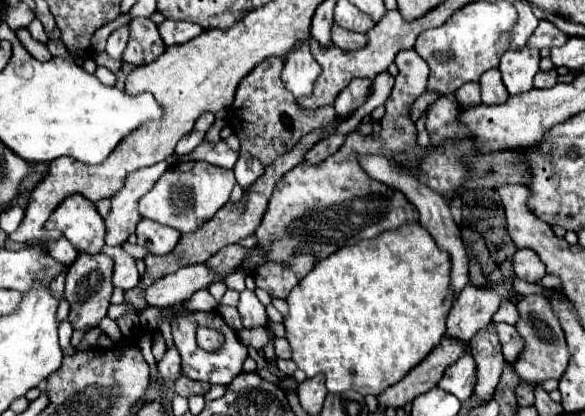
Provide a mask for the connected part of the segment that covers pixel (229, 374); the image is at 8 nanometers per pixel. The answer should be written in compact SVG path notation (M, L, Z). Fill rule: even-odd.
M211 310L211 312L191 312L191 314L179 314L179 316L173 316L171 318L171 330L173 330L173 340L175 340L175 346L181 354L181 372L191 378L191 380L197 380L197 382L209 382L209 384L221 384L221 386L229 386L233 382L233 378L237 374L241 374L243 370L243 362L247 358L247 348L243 346L243 342L239 340L237 332L231 330L225 320L221 318L221 314L217 310ZM199 326L207 326L211 330L219 330L225 338L223 346L215 352L207 352L203 348L197 346L197 340L195 340L195 330Z

